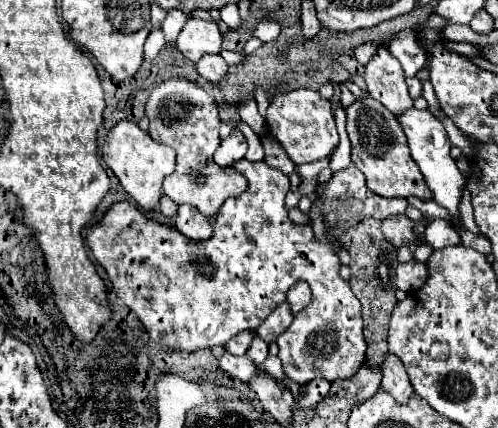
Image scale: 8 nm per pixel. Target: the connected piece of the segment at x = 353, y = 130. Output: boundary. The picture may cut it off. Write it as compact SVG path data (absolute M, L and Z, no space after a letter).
M358 99L346 109L348 137L352 141L352 161L366 175L366 185L384 197L418 197L432 199L418 165L414 163L406 135L390 111L374 99Z

